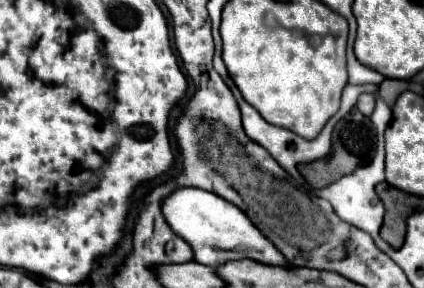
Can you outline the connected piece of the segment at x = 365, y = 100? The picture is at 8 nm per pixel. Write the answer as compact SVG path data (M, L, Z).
M364 93L364 95L360 95L360 97L358 97L358 105L356 105L356 107L360 109L360 113L362 113L362 115L372 115L374 105L376 105L376 97L374 97L374 95Z

